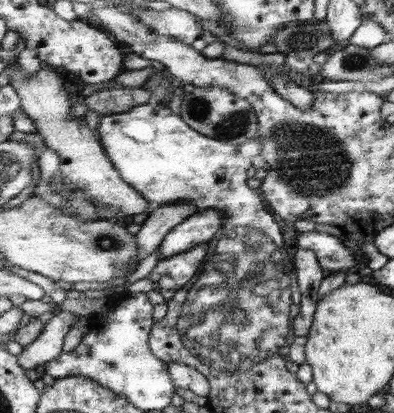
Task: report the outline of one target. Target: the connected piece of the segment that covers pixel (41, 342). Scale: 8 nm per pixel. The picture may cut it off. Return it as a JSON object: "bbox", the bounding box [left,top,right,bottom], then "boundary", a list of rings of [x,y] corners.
{"bbox":[18,312,77,369],"boundary":[[[59,312],[52,320],[45,324],[41,335],[18,356],[18,362],[22,367],[34,369],[36,366],[44,365],[48,360],[59,357],[63,350],[61,346],[67,333],[71,332],[71,326],[77,322],[76,315],[69,312]]]}

